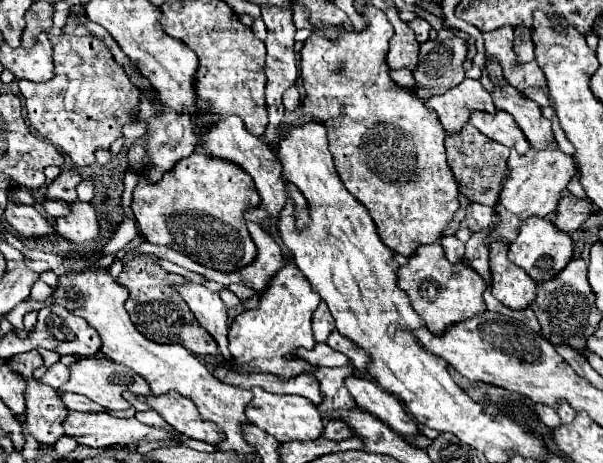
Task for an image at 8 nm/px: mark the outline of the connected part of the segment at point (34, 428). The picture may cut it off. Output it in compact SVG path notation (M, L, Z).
M32 379L26 383L26 429L40 447L52 447L64 435L62 421L68 409L56 389Z

